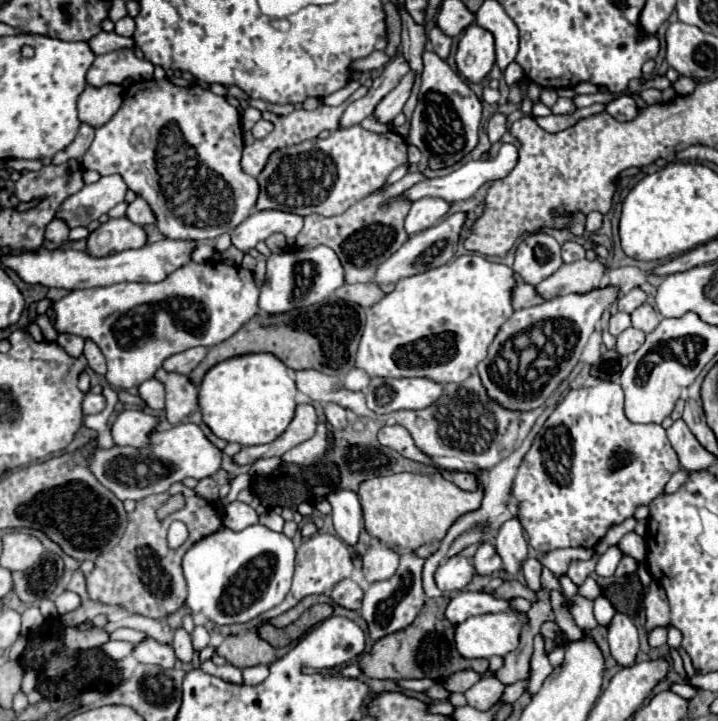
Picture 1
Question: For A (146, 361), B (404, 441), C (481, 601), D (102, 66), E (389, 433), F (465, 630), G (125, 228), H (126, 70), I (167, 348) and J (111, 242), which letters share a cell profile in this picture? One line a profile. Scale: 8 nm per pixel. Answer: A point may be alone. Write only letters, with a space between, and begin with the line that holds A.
A I
B E
C
D H
F
G J

